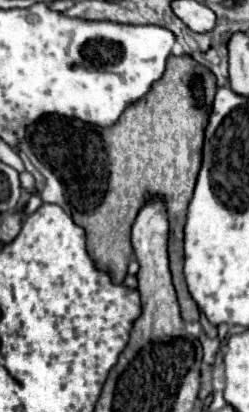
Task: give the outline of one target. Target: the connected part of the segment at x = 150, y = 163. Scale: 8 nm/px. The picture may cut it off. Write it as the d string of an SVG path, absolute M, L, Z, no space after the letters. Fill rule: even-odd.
M170 56L164 76L152 86L152 90L142 100L128 106L112 128L106 130L94 128L80 120L56 116L56 114L44 116L26 128L26 142L30 144L32 152L38 156L40 162L44 162L50 168L56 168L56 174L60 176L60 182L64 186L64 196L72 212L72 220L84 228L86 242L88 236L92 238L88 246L88 254L94 256L94 242L96 242L96 258L98 258L96 266L108 272L114 284L122 284L122 280L126 278L126 274L120 270L128 270L128 258L132 258L130 228L134 224L136 214L140 212L142 206L146 206L146 198L154 198L156 194L166 198L168 220L170 220L170 238L168 238L170 272L184 322L198 322L200 316L198 306L186 288L184 272L182 272L184 266L182 236L186 224L186 210L196 186L196 176L190 174L192 150L196 150L194 146L190 148L190 134L202 140L208 122L208 112L212 110L214 92L216 92L216 80L204 66L198 66L198 80L196 80L196 62L190 56ZM112 174L122 176L118 184L120 188L112 188L114 186Z

